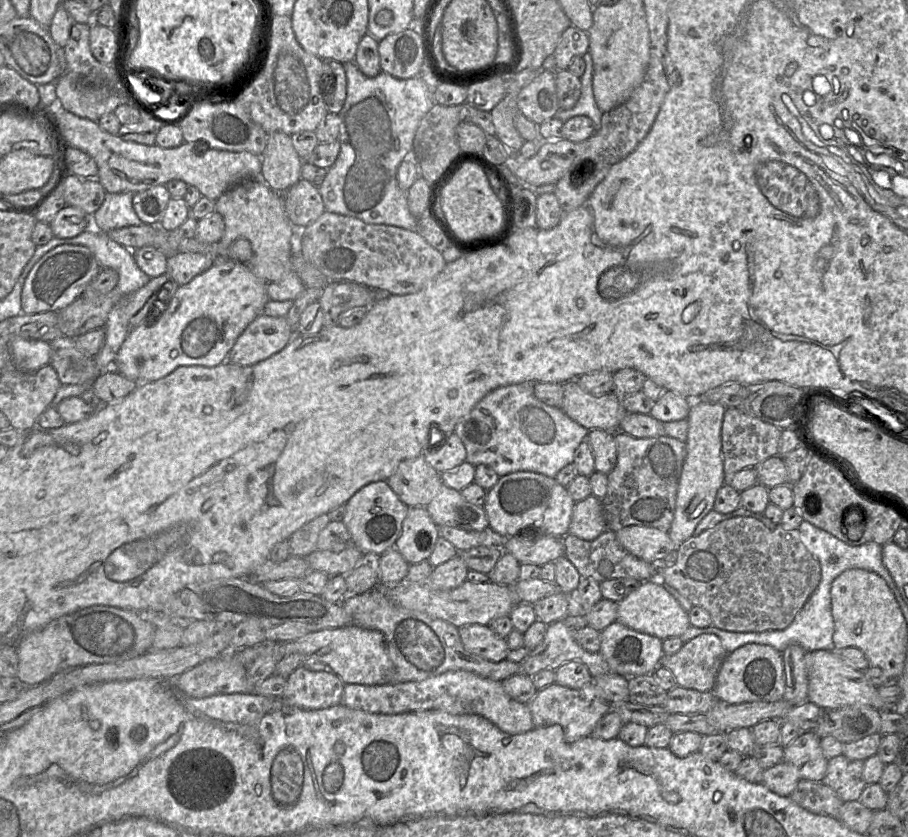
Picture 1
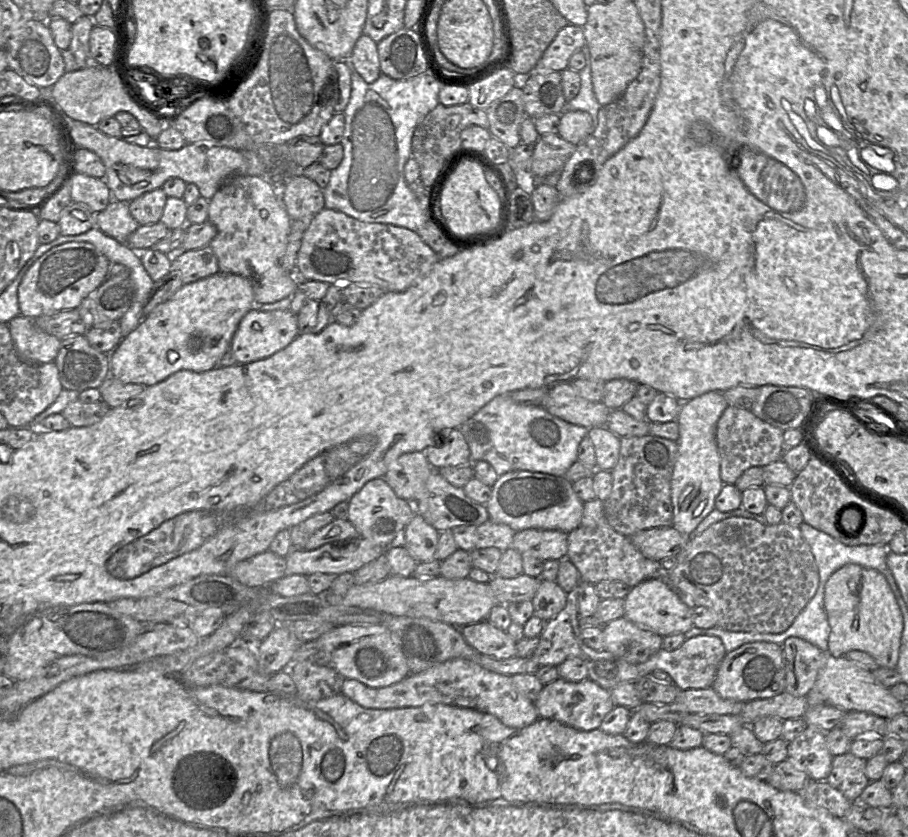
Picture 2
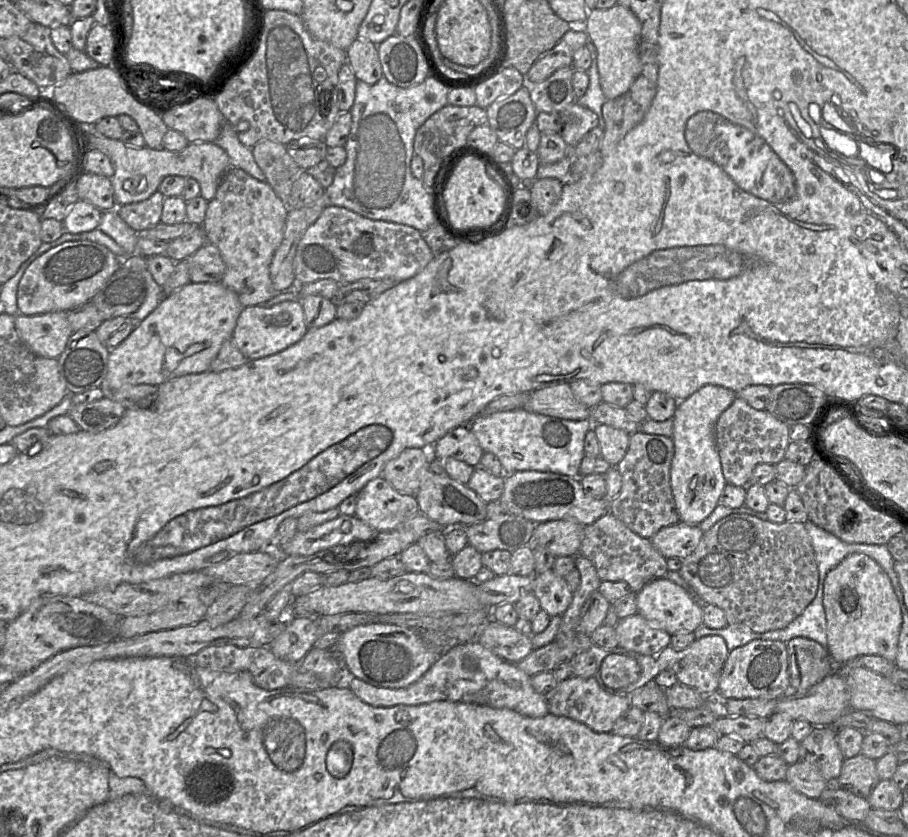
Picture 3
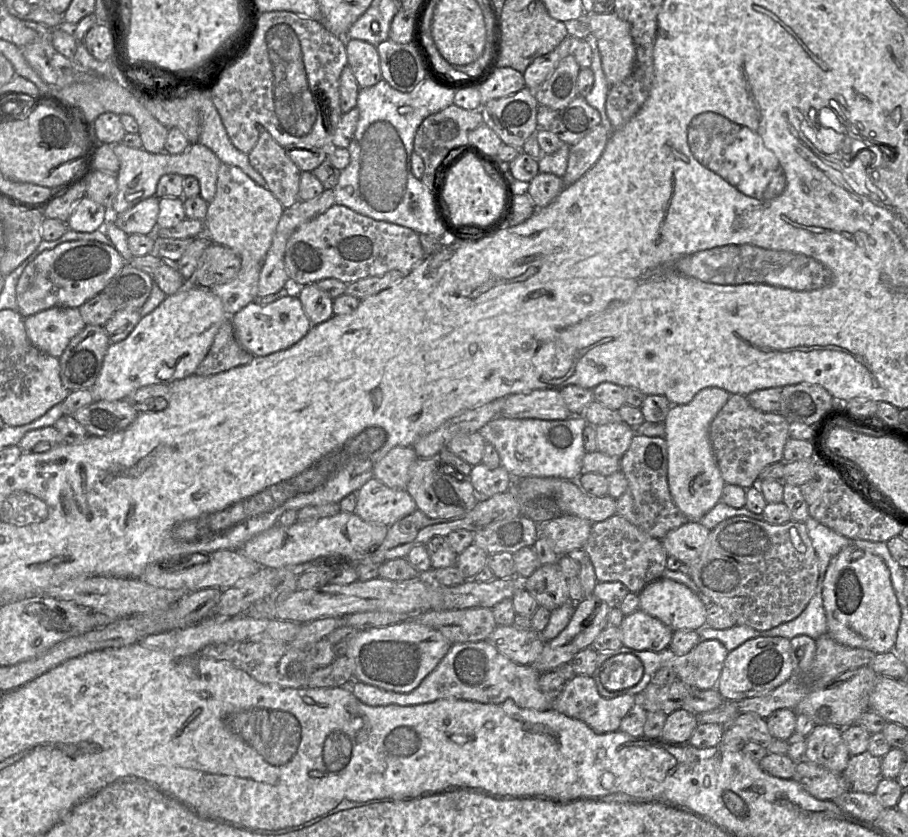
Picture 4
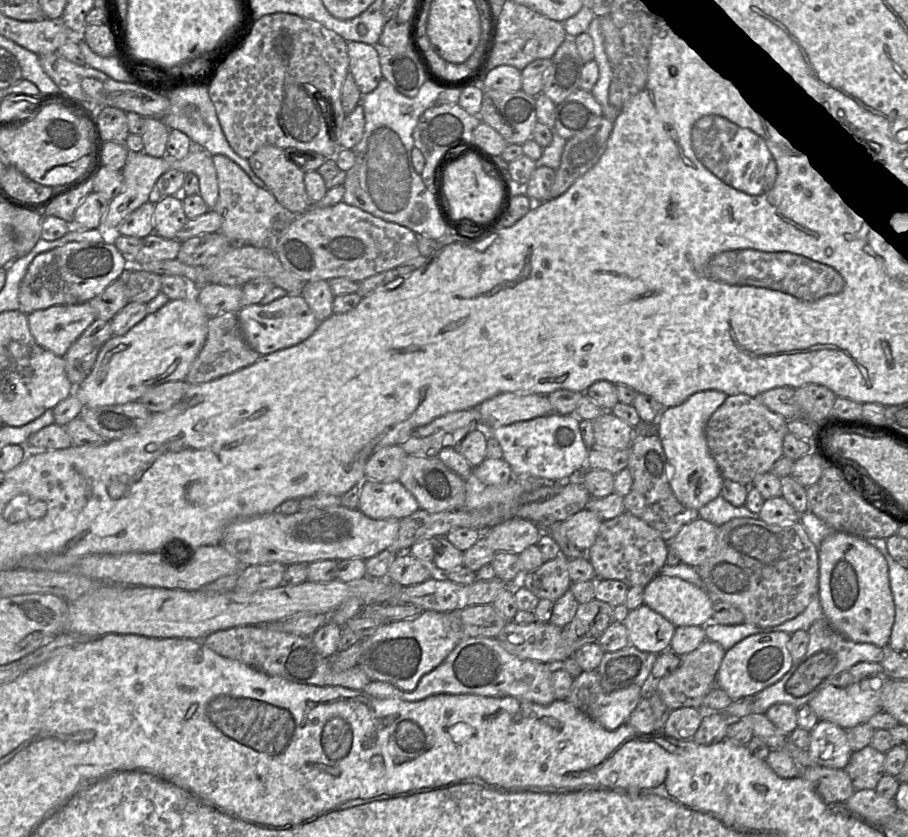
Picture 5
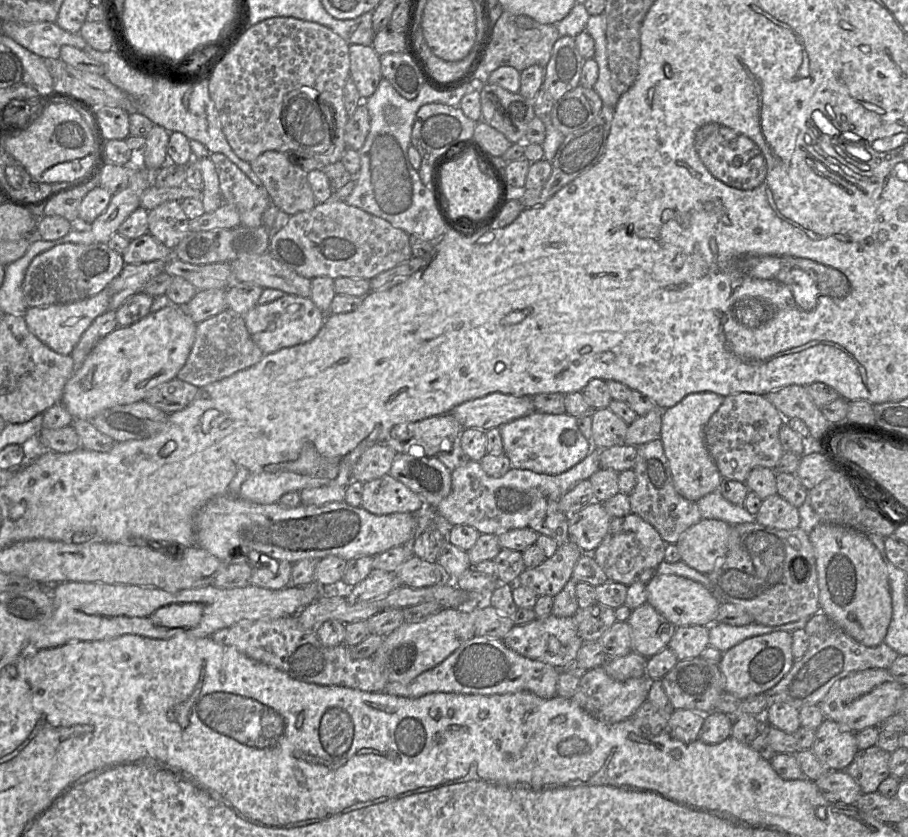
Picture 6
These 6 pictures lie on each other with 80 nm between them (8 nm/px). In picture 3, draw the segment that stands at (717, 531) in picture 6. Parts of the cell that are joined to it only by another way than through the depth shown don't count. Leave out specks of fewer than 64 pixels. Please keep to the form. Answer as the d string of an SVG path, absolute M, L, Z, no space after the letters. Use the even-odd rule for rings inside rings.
M679 522L659 530L650 538L654 548L666 559L684 559L698 546L703 531L699 525L690 525Z

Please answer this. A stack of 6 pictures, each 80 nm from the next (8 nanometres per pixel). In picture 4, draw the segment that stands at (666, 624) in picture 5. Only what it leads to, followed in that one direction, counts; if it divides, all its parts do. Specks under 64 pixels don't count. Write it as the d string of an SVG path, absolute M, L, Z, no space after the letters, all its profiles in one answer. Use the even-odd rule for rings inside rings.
M637 610L619 626L623 646L638 651L660 652L670 647L674 631L659 619Z

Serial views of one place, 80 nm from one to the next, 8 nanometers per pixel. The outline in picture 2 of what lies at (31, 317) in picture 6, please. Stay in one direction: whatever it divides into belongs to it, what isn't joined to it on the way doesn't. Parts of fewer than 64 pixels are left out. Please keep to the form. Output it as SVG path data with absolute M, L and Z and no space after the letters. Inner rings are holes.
M19 314L8 322L15 348L27 362L52 362L59 352L61 340L38 328L34 319Z

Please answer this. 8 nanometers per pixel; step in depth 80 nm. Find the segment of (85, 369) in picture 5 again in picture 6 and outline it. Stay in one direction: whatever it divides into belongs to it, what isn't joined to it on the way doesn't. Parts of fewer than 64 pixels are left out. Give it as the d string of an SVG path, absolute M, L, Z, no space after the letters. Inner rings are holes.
M106 311L98 316L82 334L79 342L71 352L74 363L74 372L79 369L94 346L118 326L116 311Z

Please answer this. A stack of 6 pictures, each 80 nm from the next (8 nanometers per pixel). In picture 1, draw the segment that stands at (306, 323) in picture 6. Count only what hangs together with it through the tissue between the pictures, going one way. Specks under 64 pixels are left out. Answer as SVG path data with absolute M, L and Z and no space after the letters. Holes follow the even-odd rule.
M258 315L241 333L226 361L250 366L281 351L294 336L285 316Z

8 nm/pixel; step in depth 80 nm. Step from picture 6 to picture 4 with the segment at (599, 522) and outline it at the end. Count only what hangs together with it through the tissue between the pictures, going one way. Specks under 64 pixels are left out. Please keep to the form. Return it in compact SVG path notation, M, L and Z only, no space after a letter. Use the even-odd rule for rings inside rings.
M560 515L540 526L540 537L547 540L558 556L583 549L593 523L572 515Z

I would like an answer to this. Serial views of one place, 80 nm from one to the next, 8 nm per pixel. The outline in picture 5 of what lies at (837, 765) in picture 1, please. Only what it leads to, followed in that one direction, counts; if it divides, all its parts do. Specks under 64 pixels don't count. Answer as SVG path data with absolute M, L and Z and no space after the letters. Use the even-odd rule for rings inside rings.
M870 745L853 752L844 770L851 778L855 791L876 789L878 782L886 774L885 759L885 753Z

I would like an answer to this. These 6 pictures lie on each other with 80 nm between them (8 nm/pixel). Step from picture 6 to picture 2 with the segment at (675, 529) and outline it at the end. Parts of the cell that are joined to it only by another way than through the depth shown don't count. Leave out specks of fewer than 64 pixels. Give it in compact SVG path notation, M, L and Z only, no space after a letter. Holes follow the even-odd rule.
M645 435L620 438L618 461L610 471L612 492L603 501L604 516L615 531L629 537L641 530L673 524L671 478L677 451L677 443L664 437Z

